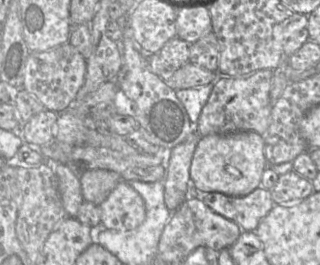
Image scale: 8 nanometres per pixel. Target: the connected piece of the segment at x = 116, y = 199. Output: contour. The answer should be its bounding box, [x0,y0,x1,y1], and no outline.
[99,180,146,231]

